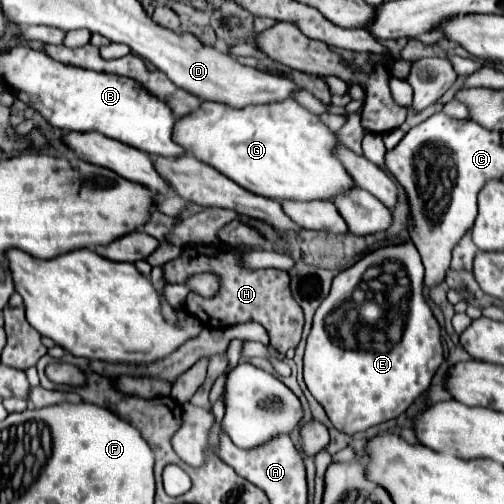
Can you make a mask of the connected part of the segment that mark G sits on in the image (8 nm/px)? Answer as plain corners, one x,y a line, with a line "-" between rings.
295,100
241,110
219,102
203,102
199,112
179,118
175,138
191,156
219,168
219,172
239,186
265,198
331,202
355,188
351,174
337,158
337,146
341,146
339,136

